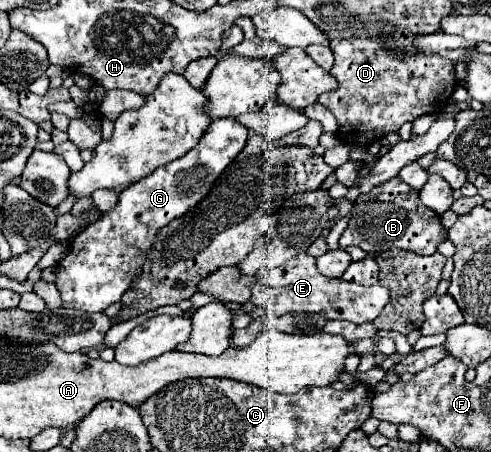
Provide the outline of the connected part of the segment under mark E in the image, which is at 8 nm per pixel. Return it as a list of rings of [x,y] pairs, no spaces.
[[[303,252],[291,258],[285,266],[257,272],[257,284],[251,290],[251,302],[253,306],[271,310],[277,316],[289,312],[305,312],[321,314],[327,320],[349,320],[353,324],[365,324],[373,322],[389,304],[389,290],[379,284],[361,286],[345,282],[343,278],[327,278],[317,270],[317,260]]]

